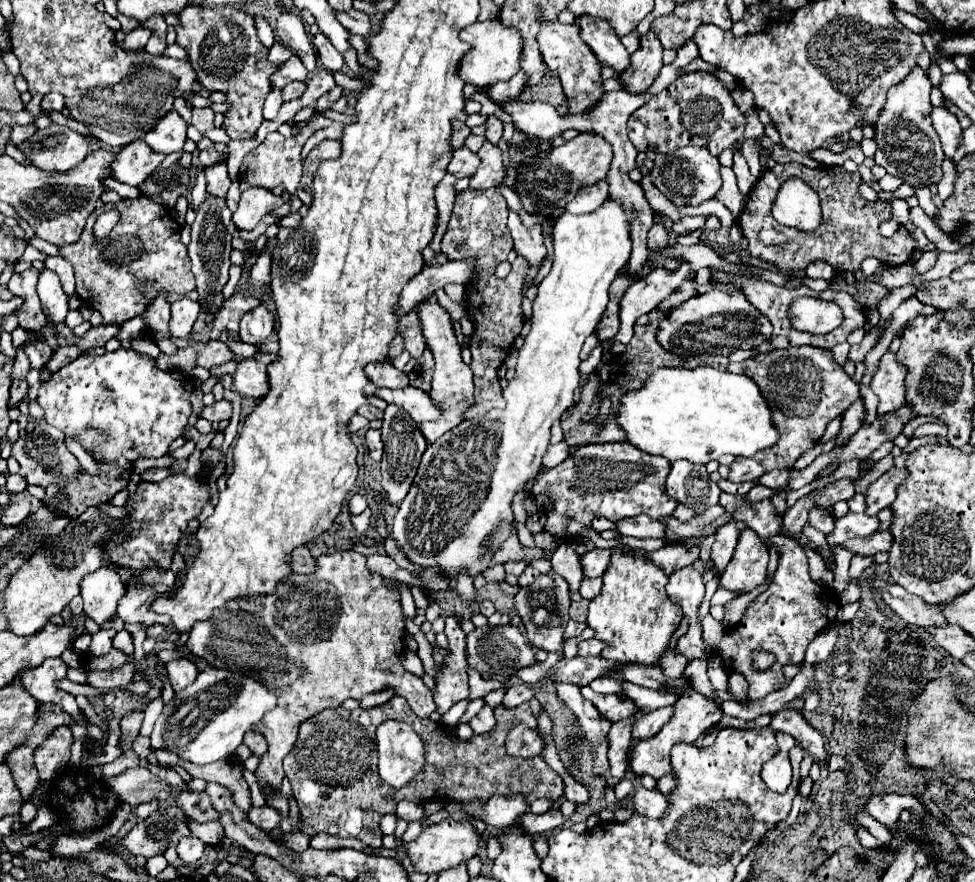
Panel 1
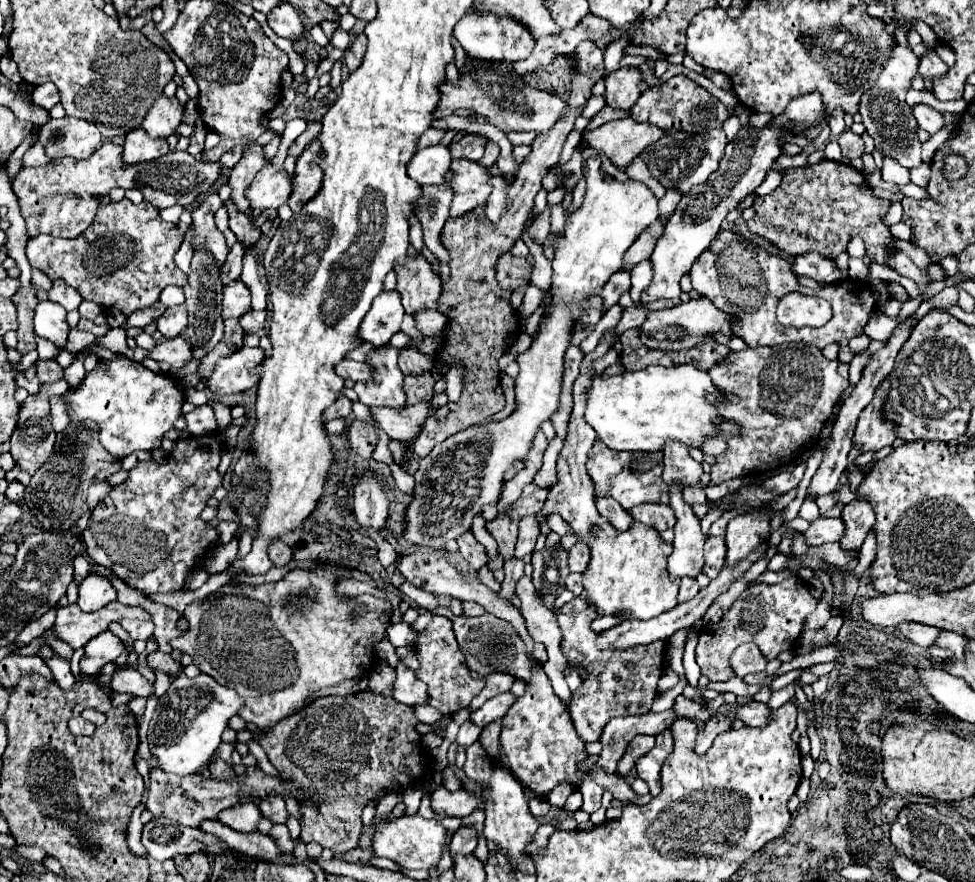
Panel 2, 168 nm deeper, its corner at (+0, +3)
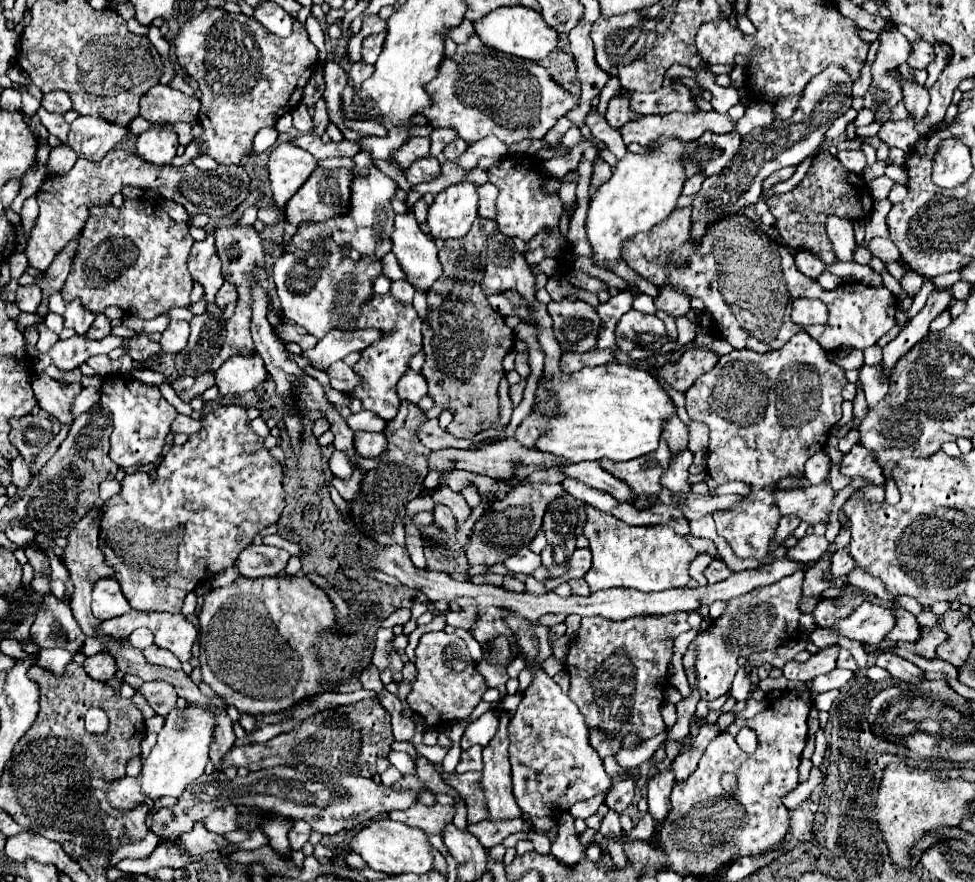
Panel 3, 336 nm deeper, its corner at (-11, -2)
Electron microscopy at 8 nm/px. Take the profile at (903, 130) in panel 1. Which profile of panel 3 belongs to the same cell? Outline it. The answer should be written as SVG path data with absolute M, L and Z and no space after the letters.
M898 30L882 32L878 38L882 46L872 64L872 84L864 96L864 108L870 108L876 120L884 124L890 120L892 108L904 98L900 80L894 72L898 72L898 66L912 56L912 44Z

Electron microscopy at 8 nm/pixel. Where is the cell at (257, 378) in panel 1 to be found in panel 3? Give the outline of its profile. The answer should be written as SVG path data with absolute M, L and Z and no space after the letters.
M258 354L232 356L214 372L220 396L242 396L268 380L268 370Z

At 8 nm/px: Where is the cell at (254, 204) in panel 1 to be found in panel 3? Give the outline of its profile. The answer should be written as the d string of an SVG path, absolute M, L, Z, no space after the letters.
M288 142L278 144L270 152L268 172L270 172L270 194L278 208L284 208L288 200L298 192L298 188L308 180L312 170L318 166L318 160Z

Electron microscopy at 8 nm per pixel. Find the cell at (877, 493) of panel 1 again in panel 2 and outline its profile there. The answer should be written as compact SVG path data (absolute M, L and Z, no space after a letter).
M851 501L843 507L843 521L845 521L845 533L839 541L841 549L855 553L855 559L859 559L859 549L875 523L875 513L867 501Z

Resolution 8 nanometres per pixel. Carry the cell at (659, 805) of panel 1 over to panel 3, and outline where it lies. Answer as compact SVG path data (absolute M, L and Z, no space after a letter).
M508 616L506 624L512 628L522 656L526 656L526 668L534 674L532 684L524 690L522 702L508 724L514 796L528 816L558 816L580 800L608 794L612 790L612 778L604 770L602 758L588 740L590 732L578 706L536 660L536 624L524 616Z

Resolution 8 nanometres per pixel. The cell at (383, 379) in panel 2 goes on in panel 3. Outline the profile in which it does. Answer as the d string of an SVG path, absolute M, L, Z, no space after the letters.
M374 294L374 300L368 306L364 306L364 314L360 314L354 328L378 328L384 332L384 338L362 350L362 358L354 366L354 370L362 376L362 384L348 394L358 396L366 410L372 410L382 418L392 420L400 408L396 384L404 376L404 370L408 370L410 358L422 348L422 322L412 304L400 304L390 294L386 296Z

